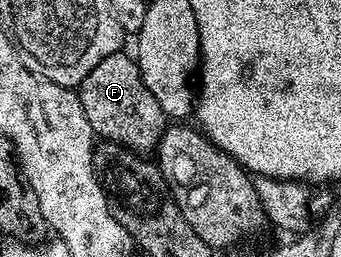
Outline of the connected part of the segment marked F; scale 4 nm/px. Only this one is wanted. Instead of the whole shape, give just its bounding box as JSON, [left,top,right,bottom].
[78,51,166,155]

